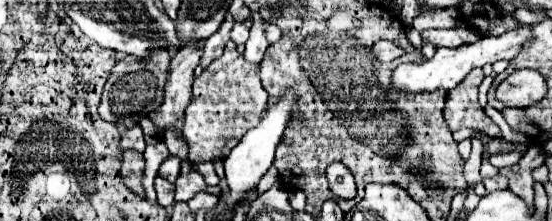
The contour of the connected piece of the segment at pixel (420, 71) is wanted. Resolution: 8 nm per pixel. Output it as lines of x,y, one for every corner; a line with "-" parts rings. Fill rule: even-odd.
521,27
517,31
509,31
501,37
481,37
479,41
475,43
469,43
469,45
463,45
463,47
455,47
455,49
443,49
439,47
435,51
435,55
431,59
427,59
425,55
421,57
423,61
413,61
413,63
401,63
395,71
393,71
393,77
391,77
391,89
395,91
403,91
403,93
423,93
423,91
437,91
437,89
443,89
443,91
451,91
453,87
457,87
465,75
475,69
475,67
485,67
485,65
491,65
499,59
513,59
521,45
531,39
531,33

